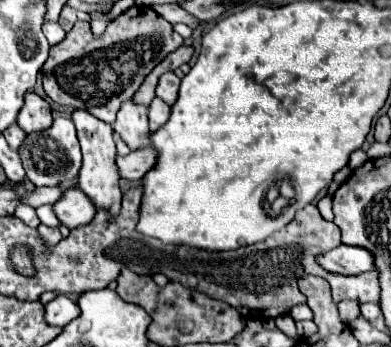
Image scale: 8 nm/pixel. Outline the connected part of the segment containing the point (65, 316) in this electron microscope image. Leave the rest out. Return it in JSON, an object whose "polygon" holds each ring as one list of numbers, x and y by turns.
{"polygon":[[57,295,53,301,49,301,45,305,45,323,63,327,65,323,69,323,71,319,75,319,79,315,77,309,79,309,77,303,71,301,67,295]]}

